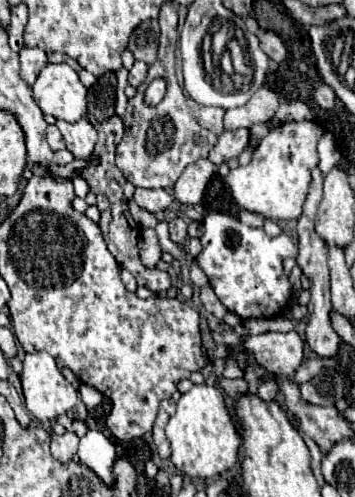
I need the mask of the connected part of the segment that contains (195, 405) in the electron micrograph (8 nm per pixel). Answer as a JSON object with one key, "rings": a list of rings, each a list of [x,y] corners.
{"rings":[[[193,386],[177,400],[177,412],[169,418],[167,438],[171,442],[171,462],[189,478],[213,478],[231,470],[239,460],[241,438],[231,422],[225,398],[215,386]]]}

